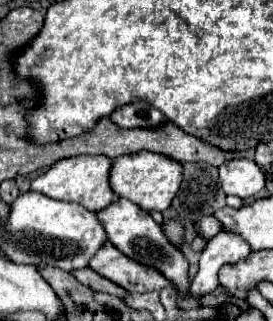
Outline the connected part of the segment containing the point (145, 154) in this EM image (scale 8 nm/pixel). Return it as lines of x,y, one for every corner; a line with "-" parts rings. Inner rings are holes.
148,150
128,156
118,156
110,170
110,184
116,196
128,198
130,202
138,204
144,210
164,212
182,184
182,164
164,154
148,152

